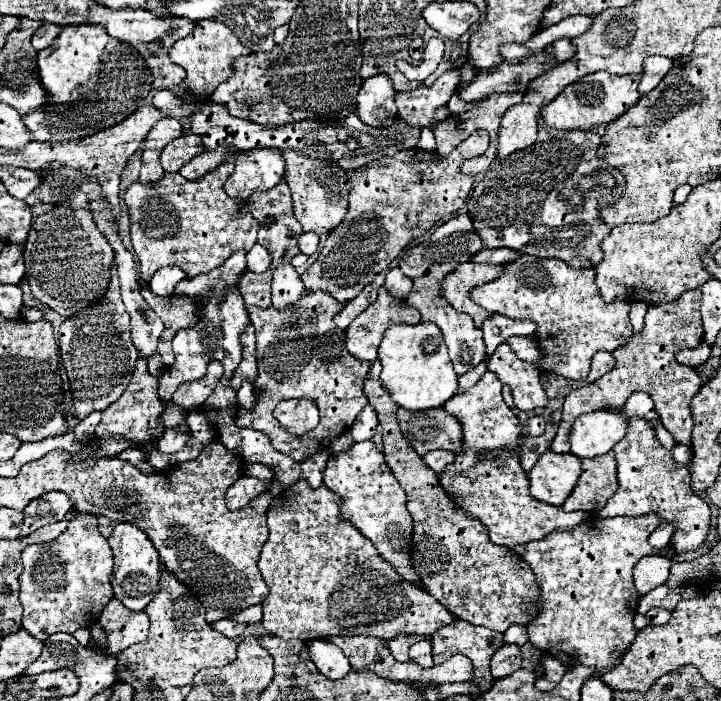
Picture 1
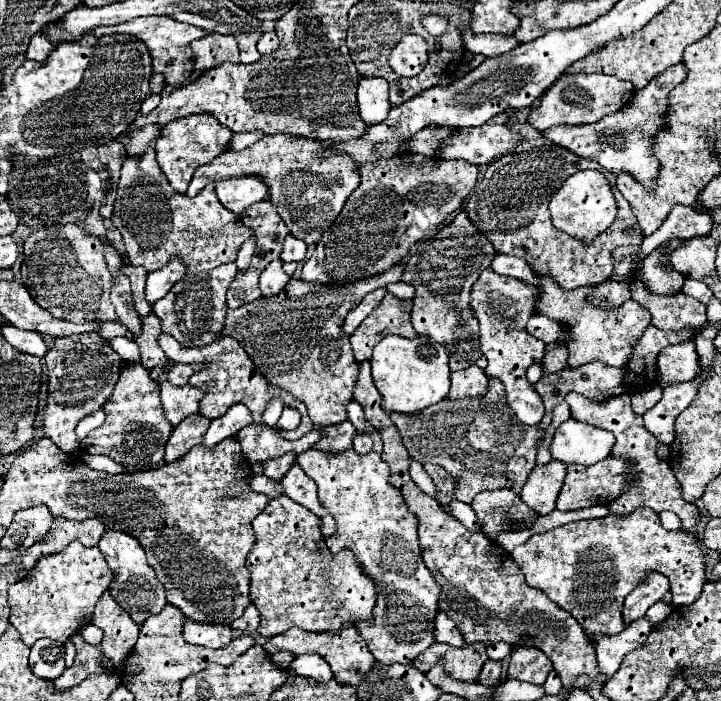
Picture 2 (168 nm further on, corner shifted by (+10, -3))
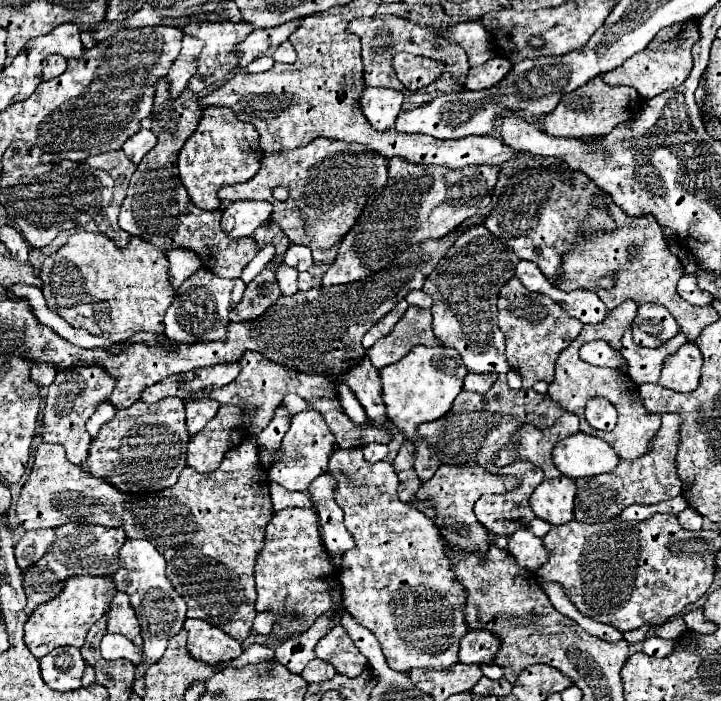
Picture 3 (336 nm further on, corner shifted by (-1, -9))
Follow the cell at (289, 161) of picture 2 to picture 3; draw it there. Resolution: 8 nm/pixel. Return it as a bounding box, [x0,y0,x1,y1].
[219,138,387,264]

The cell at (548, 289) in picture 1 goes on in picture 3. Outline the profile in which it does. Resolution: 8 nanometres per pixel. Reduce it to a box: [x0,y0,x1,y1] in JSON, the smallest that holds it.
[633,304,679,348]

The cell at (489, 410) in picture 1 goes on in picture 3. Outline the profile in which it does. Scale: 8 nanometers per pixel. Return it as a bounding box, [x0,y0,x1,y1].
[463,372,497,392]

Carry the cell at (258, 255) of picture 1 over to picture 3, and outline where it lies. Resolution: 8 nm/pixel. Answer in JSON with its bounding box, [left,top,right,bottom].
[241,244,275,284]

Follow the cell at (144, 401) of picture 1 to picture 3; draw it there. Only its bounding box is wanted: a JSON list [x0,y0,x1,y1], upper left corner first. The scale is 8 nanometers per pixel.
[81,398,191,494]

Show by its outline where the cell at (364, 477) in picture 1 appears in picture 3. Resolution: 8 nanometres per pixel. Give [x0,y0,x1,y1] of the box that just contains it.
[329,448,467,672]

